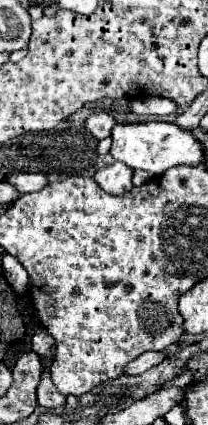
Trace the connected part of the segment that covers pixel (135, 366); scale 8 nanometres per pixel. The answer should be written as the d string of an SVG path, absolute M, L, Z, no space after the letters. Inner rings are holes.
M146 351L146 353L142 353L140 357L136 357L134 361L128 363L126 375L140 375L140 373L148 371L150 367L162 363L166 357L168 357L168 353L162 353L162 351L160 353L158 351Z

